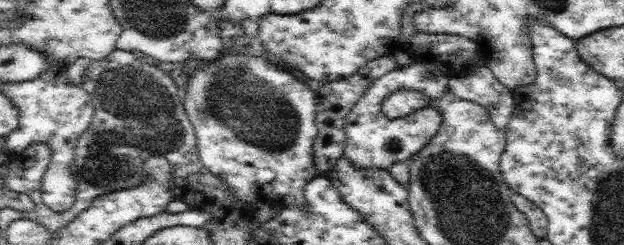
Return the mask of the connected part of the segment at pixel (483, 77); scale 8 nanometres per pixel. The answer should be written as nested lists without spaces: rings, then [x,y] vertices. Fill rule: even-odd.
[[[484,64],[474,74],[452,74],[448,76],[448,90],[454,92],[456,98],[470,100],[486,108],[490,120],[496,128],[504,130],[514,112],[514,96],[512,90],[502,86],[498,78],[494,78],[492,70]]]

